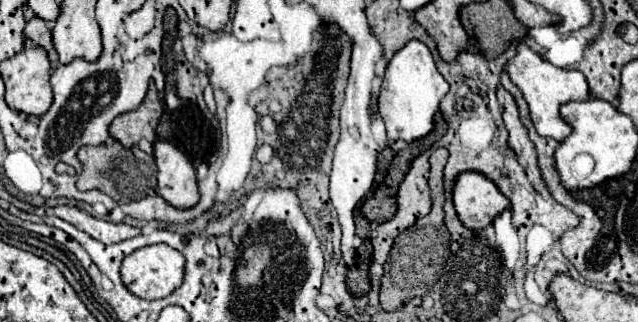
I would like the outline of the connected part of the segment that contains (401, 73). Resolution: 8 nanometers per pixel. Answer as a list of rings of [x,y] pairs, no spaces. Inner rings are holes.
[[[420,40],[408,42],[388,62],[380,86],[378,114],[386,124],[388,140],[412,142],[426,136],[434,128],[434,112],[438,110],[438,104],[446,94],[448,94],[448,82],[436,70],[430,50]]]

